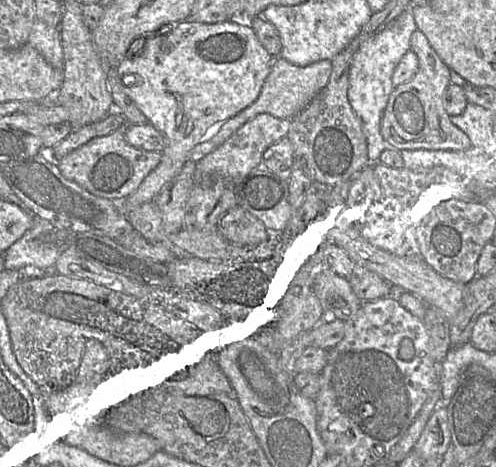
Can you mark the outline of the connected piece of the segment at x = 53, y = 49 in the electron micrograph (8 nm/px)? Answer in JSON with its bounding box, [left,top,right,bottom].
[27,20,63,69]

